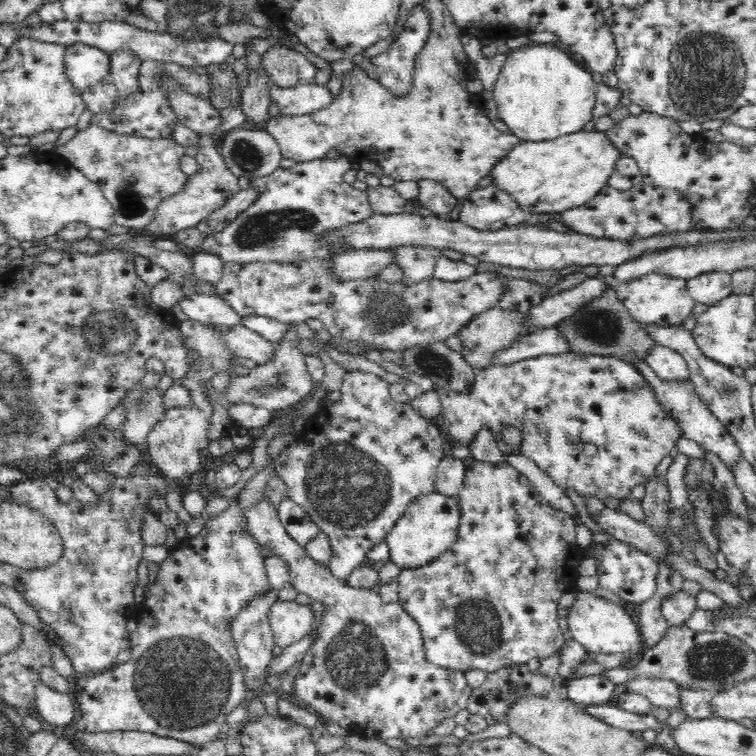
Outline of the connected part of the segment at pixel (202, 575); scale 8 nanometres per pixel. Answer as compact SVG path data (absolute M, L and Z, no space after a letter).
M232 508L220 514L218 518L205 523L205 527L199 534L189 536L186 539L178 541L177 544L168 549L168 557L161 562L156 572L154 585L150 586L145 599L144 606L138 609L138 615L135 617L137 628L131 633L131 658L126 663L116 663L110 669L105 669L102 673L93 675L79 675L74 681L74 697L78 705L78 716L72 726L81 731L88 732L108 732L108 730L138 730L140 732L152 732L160 736L171 736L179 738L186 742L194 744L205 744L210 740L215 740L220 734L222 724L227 722L227 716L242 704L246 698L246 689L244 689L244 673L239 665L237 648L231 631L231 622L233 618L254 598L267 597L273 590L269 584L265 566L264 557L260 554L259 546L254 539L244 533L243 518L241 518L241 508Z

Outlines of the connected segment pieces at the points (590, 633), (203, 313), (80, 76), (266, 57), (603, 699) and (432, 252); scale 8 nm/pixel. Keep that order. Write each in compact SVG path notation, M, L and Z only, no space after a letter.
M577 591L567 616L567 623L573 639L585 648L589 656L598 653L620 654L637 660L644 651L643 638L634 611L593 593Z
M201 292L185 297L179 302L182 310L192 320L207 322L208 324L218 324L226 327L235 327L242 325L243 317L240 316L216 292Z
M76 42L64 46L64 75L77 92L108 74L109 53L97 46Z
M282 45L270 47L261 55L261 69L270 83L281 87L314 82L317 70L302 52Z
M600 674L570 679L567 695L586 706L606 704L612 698L615 684Z
M399 246L395 247L395 251L395 263L399 264L405 272L402 281L408 284L432 277L434 264L441 255L441 249L433 246Z

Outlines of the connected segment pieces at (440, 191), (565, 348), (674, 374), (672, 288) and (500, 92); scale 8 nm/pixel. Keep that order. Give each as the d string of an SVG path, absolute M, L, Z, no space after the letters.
M418 181L419 195L416 200L422 207L428 208L438 219L450 220L450 216L456 213L459 200L445 189L444 186L434 181Z
M558 326L538 328L524 337L519 343L500 353L495 364L510 364L527 358L544 355L561 355L574 352L568 339L560 332Z
M654 344L652 348L646 350L644 359L648 366L664 380L680 380L689 378L689 370L685 358L675 350Z
M652 270L628 282L617 282L612 287L618 300L624 304L633 318L639 322L654 324L683 324L684 319L695 306L694 299L688 294L687 279Z
M529 43L511 49L504 58L504 64L498 72L495 88L493 89L494 101L498 105L499 120L505 122L511 132L519 140L552 140L566 134L582 131L583 126L590 121L594 109L597 83L592 79L594 74L586 71L573 55L565 50L559 43Z

